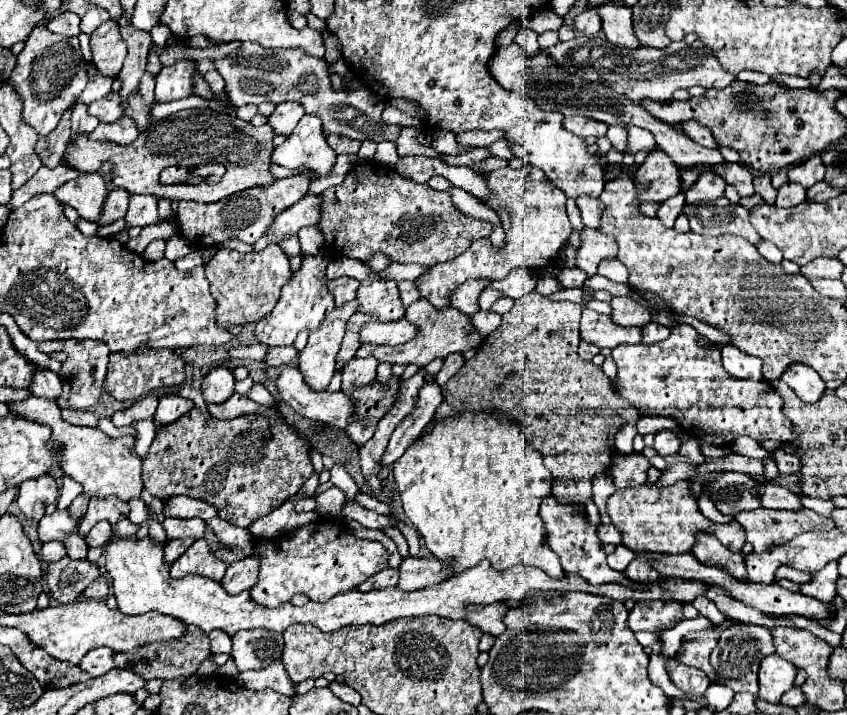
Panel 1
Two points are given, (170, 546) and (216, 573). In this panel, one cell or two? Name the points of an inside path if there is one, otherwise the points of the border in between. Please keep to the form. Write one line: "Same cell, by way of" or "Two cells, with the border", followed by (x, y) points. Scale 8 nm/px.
Two cells, with the border (170, 566), (196, 540)

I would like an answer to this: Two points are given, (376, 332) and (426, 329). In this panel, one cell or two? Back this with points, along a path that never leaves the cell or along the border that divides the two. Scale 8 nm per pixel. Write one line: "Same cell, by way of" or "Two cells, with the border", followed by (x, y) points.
Two cells, with the border (360, 346), (366, 344), (395, 346), (408, 343), (417, 334), (417, 327), (409, 323), (405, 316)

